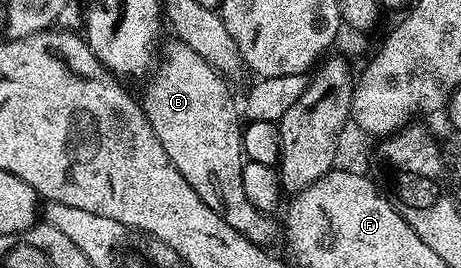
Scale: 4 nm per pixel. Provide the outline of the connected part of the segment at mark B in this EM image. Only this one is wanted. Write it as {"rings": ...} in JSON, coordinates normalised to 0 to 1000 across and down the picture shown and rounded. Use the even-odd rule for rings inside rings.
{"rings":[[[375,160],[358,194],[354,183],[334,269],[338,302],[308,358],[317,440],[386,649],[421,694],[421,724],[430,724],[473,813],[499,828],[516,873],[542,888],[553,910],[590,918],[612,851],[597,802],[568,787],[534,739],[534,705],[525,698],[525,634],[534,608],[525,433],[514,377],[512,388],[503,377],[497,302],[412,172]]]}

